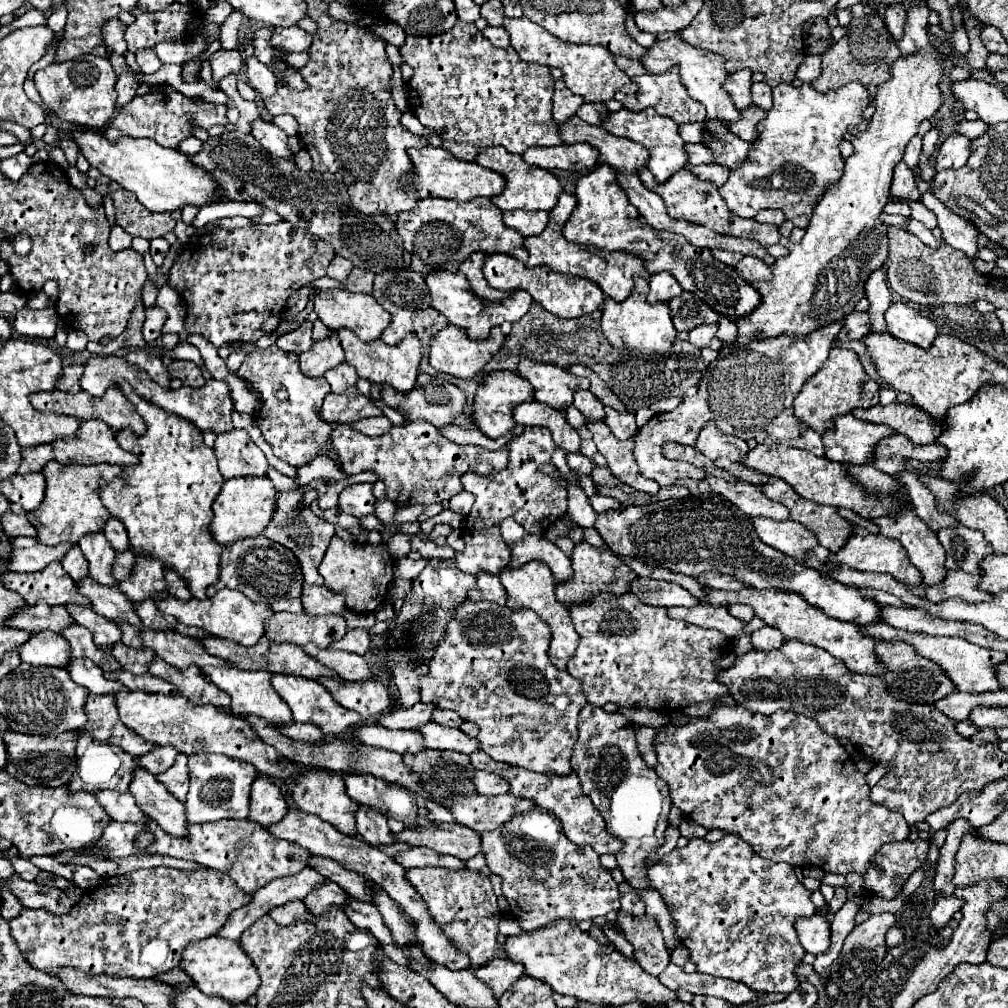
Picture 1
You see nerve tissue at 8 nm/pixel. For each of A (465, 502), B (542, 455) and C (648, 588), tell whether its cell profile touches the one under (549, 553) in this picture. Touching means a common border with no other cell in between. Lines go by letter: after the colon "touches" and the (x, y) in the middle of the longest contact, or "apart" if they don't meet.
A: apart
B: touches (534, 534)
C: apart

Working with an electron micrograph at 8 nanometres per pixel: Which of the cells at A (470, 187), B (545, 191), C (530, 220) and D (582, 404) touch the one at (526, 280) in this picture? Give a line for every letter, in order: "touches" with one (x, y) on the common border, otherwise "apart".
A: apart
B: apart
C: apart
D: apart

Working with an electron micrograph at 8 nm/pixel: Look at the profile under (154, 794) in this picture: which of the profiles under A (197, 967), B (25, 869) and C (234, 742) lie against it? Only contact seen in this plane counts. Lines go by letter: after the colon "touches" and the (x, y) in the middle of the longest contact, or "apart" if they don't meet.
A: apart
B: apart
C: apart

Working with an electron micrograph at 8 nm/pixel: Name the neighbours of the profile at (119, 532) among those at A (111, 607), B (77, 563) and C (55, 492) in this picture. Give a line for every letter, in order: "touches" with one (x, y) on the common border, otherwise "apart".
A: apart
B: apart
C: touches (106, 524)

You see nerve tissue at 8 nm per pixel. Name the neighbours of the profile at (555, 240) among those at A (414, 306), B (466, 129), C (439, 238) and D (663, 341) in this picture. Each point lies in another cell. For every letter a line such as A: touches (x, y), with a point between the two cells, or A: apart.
A: apart
B: apart
C: touches (526, 249)
D: touches (630, 292)

